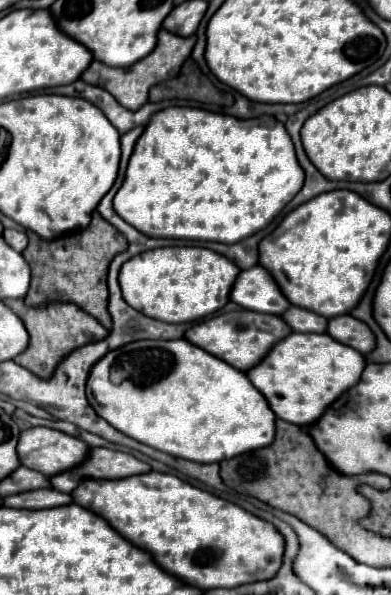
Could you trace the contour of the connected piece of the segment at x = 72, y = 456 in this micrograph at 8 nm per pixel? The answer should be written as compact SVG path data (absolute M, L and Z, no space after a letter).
M31 427L23 431L17 445L21 463L47 477L79 467L85 463L89 449L91 447L85 441L47 427Z

